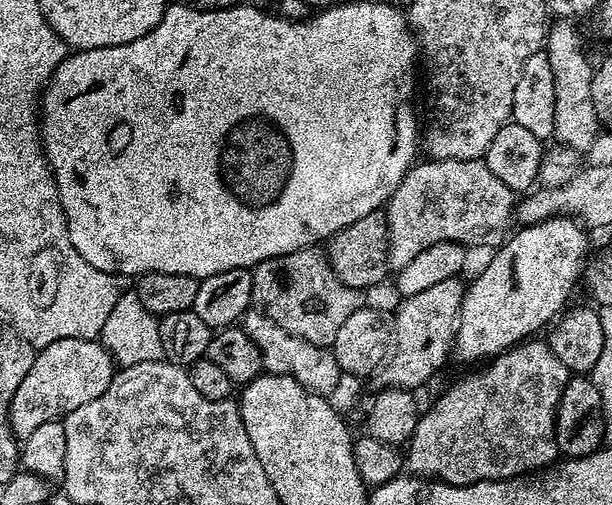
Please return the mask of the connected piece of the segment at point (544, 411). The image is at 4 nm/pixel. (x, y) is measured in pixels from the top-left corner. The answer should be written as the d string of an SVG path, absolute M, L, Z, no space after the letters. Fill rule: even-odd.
M524 341L494 356L484 371L471 375L449 388L431 408L424 410L410 443L405 447L405 467L410 474L428 481L468 487L474 483L494 483L496 479L517 479L546 469L560 458L555 435L559 398L569 378L567 367L546 342Z

